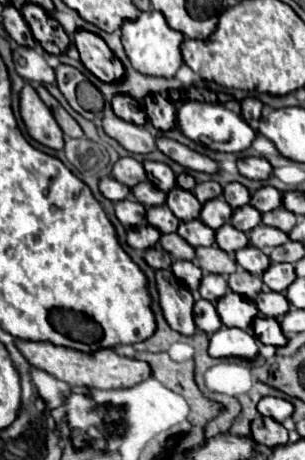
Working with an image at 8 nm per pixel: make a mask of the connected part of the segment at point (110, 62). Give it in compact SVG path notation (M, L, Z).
M77 30L75 46L81 54L81 62L89 72L93 72L101 82L119 82L125 76L125 68L119 58L107 48L107 44L93 32Z

